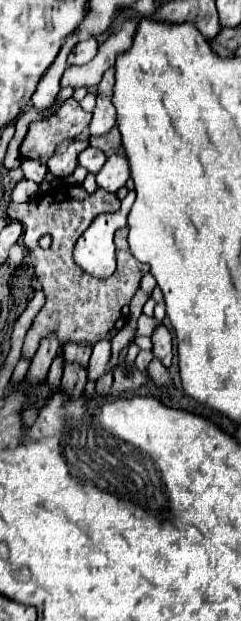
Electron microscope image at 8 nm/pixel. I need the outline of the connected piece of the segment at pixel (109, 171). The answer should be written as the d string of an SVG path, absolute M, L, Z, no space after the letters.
M112 154L112 156L108 156L102 170L96 174L96 182L100 188L104 188L108 192L116 192L118 188L122 188L126 184L128 176L130 176L130 168L128 168L126 158Z

